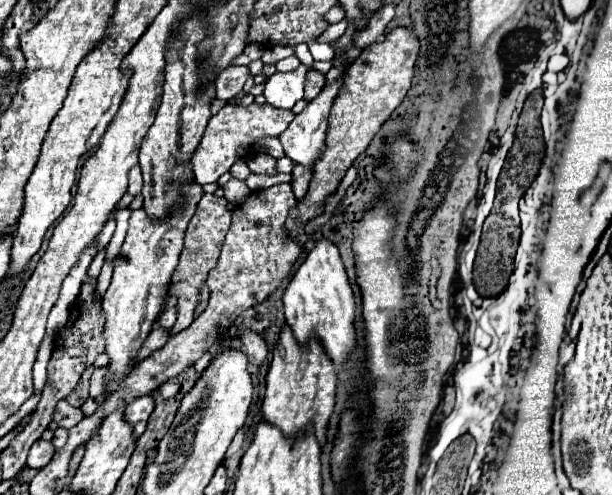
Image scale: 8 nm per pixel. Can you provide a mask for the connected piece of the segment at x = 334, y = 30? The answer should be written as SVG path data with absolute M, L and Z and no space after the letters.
M343 19L339 23L331 24L329 27L315 39L316 42L320 43L331 43L338 39L346 30L349 21Z

